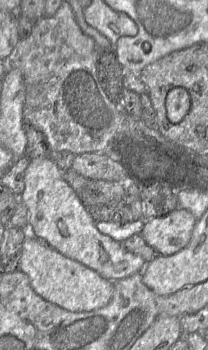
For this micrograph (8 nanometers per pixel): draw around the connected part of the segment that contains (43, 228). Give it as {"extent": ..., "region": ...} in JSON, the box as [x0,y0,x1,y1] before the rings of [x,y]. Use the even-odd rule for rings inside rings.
{"extent":[19,157,147,282],"region":[[[38,157],[31,159],[24,172],[25,187],[19,196],[28,210],[27,230],[34,237],[43,241],[51,248],[64,256],[75,260],[84,266],[94,270],[103,278],[115,282],[143,271],[147,262],[124,248],[122,242],[117,242],[111,237],[102,234],[95,225],[94,219],[88,213],[72,187],[65,181],[61,170],[51,157]]]}

